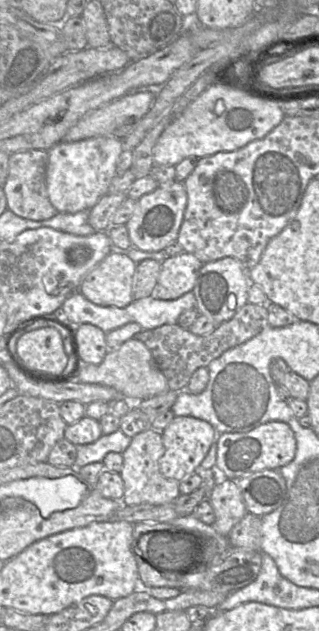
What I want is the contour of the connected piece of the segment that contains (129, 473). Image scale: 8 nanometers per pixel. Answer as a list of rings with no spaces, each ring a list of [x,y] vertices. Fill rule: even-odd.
[[[150,428],[132,438],[130,445],[122,453],[123,467],[120,472],[124,482],[123,501],[126,505],[139,505],[142,503],[163,505],[172,503],[180,495],[180,481],[166,478],[160,471],[160,459],[163,454],[162,431]]]

